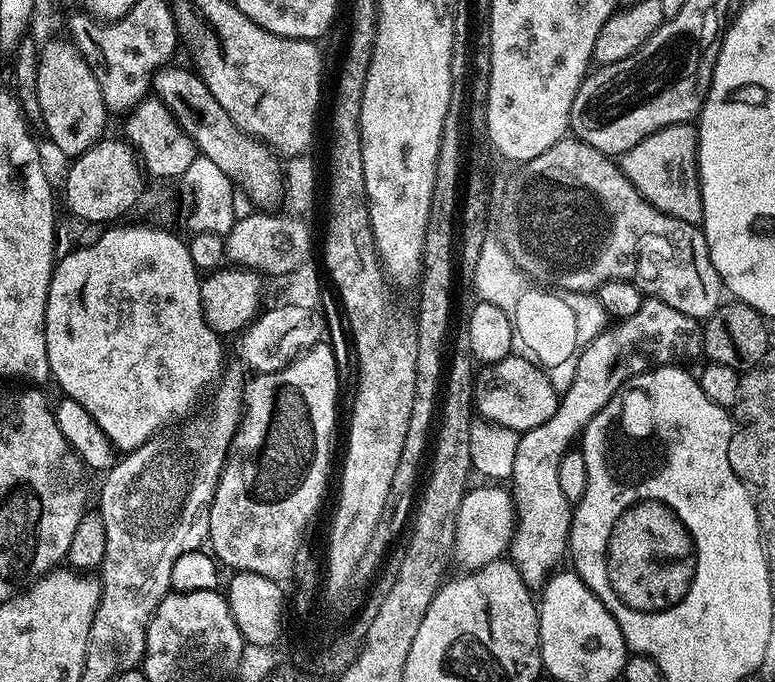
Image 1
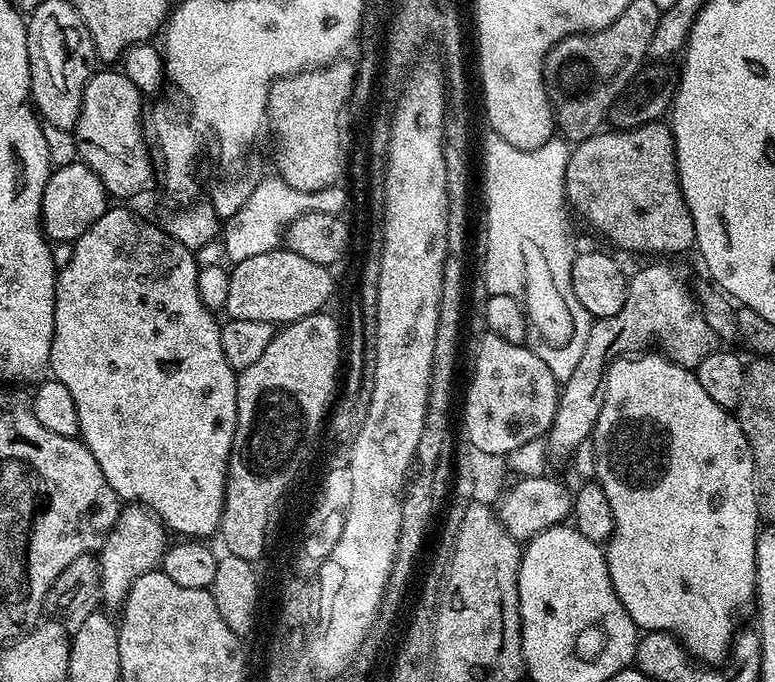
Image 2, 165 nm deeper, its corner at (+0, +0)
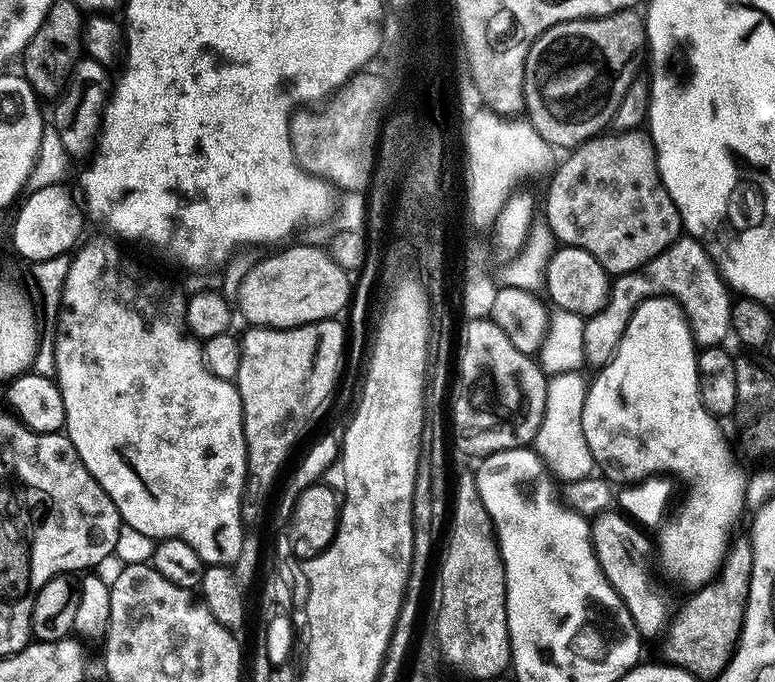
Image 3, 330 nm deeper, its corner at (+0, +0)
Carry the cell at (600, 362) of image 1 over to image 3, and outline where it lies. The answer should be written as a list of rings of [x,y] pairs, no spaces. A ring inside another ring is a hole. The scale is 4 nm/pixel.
[[[684,234],[648,264],[615,277],[611,281],[608,300],[602,310],[585,319],[584,359],[589,365],[593,364],[593,369],[599,370],[608,363],[609,358],[616,353],[618,342],[624,337],[624,331],[636,307],[653,296],[674,298],[684,309],[684,315],[692,325],[692,339],[697,345],[720,346],[725,343],[724,339],[729,339],[734,303],[730,285],[721,276],[720,269],[712,261],[712,256],[705,250],[704,245]]]

